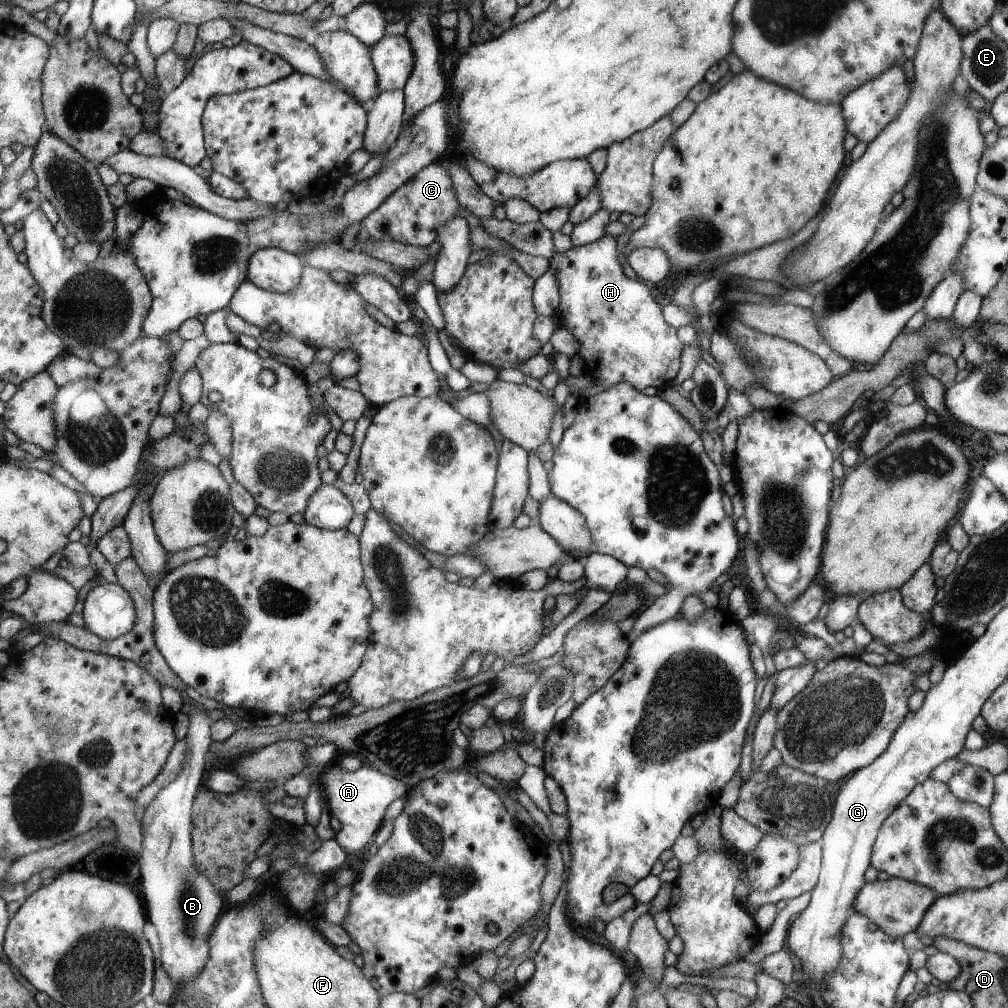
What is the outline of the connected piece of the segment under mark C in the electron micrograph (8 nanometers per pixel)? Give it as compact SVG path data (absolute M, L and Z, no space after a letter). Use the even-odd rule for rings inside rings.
M437 163L422 168L410 181L401 184L380 207L361 220L354 251L360 251L369 241L428 247L437 240L438 228L458 217L458 210L462 208L452 177Z

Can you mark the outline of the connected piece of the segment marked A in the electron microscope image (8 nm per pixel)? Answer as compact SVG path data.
M332 763L322 773L321 780L321 789L325 793L325 809L341 824L339 832L335 833L333 839L344 850L346 856L358 854L364 850L368 842L374 840L382 827L382 816L385 816L386 808L389 808L394 800L405 797L409 791L402 780L369 768L367 764L354 772L346 772Z

